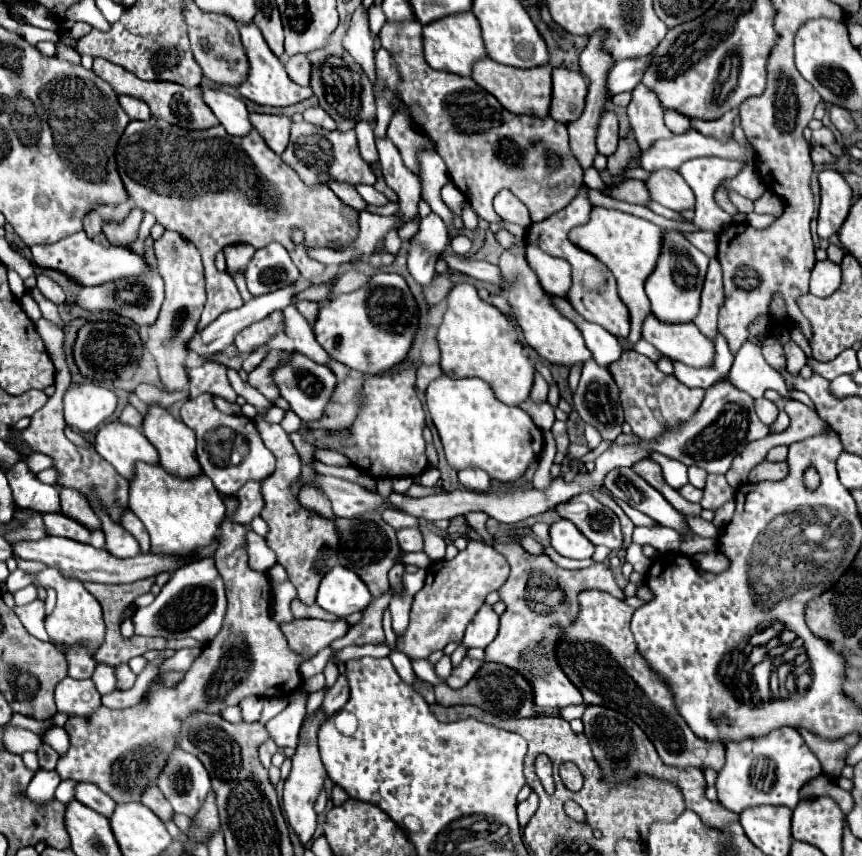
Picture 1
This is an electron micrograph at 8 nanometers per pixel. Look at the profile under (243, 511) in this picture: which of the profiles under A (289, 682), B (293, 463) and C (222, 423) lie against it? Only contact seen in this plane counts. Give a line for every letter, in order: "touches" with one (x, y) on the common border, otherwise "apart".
A: touches (236, 522)
B: touches (262, 496)
C: touches (244, 484)

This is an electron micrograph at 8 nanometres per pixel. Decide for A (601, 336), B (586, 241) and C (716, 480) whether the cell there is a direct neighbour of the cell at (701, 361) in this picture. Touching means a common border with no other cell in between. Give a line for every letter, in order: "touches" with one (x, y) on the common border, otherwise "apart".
A: apart
B: touches (642, 323)
C: apart

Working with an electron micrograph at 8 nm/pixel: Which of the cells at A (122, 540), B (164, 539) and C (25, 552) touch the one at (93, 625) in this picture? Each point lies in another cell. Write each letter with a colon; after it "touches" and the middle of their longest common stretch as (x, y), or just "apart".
A: apart
B: apart
C: touches (64, 574)

